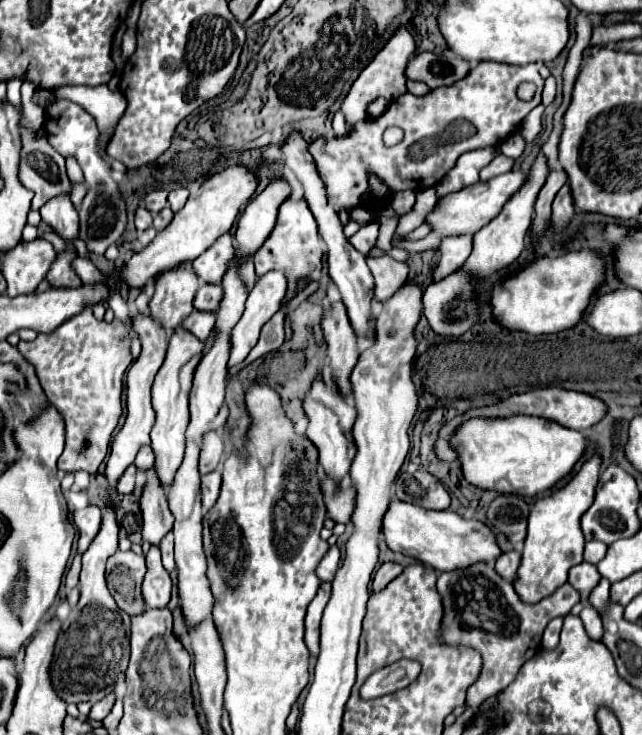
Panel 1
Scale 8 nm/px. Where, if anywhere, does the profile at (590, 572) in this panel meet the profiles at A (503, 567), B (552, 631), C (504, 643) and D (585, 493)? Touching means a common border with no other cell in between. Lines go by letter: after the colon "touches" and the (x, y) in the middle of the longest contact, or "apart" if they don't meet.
A: apart
B: apart
C: touches (575, 589)
D: touches (571, 568)

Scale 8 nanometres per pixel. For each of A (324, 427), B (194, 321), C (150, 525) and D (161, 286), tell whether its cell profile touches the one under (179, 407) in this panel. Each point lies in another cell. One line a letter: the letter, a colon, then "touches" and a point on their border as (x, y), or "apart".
A: apart
B: touches (192, 334)
C: touches (159, 478)
D: touches (174, 330)

